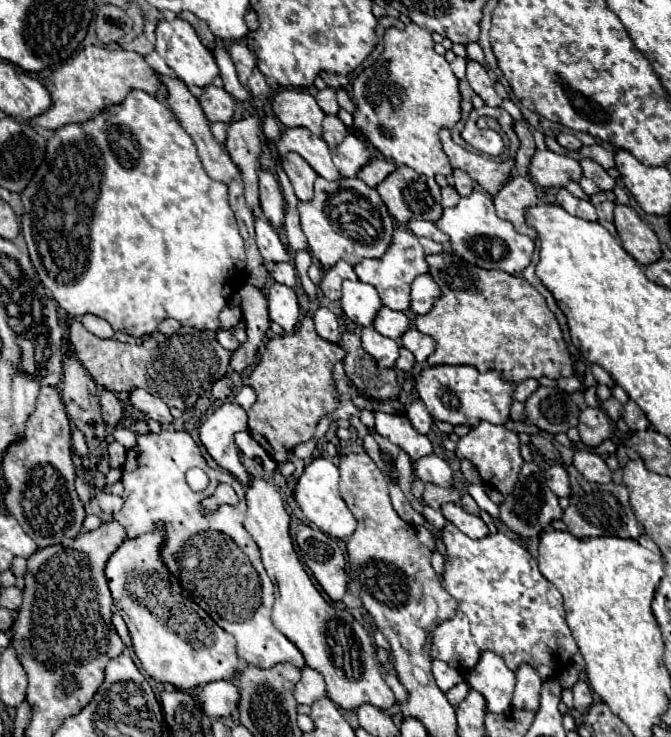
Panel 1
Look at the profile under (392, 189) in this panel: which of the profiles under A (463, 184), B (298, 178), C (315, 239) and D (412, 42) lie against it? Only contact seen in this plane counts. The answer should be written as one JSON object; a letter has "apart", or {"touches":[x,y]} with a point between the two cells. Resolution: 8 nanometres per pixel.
{"A":"apart","B":"apart","C":{"touches":[386,206]},"D":{"touches":[413,169]}}

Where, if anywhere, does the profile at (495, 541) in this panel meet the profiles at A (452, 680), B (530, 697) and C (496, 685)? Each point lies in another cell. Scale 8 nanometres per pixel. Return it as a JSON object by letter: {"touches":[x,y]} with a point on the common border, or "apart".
{"A":{"touches":[449,664]},"B":{"touches":[532,667]},"C":{"touches":[494,653]}}

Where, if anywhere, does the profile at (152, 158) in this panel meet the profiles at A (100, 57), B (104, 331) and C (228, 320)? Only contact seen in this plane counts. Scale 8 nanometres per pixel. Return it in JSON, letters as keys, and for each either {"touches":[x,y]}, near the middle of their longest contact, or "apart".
{"A":{"touches":[111,105]},"B":{"touches":[99,317]},"C":{"touches":[218,316]}}

